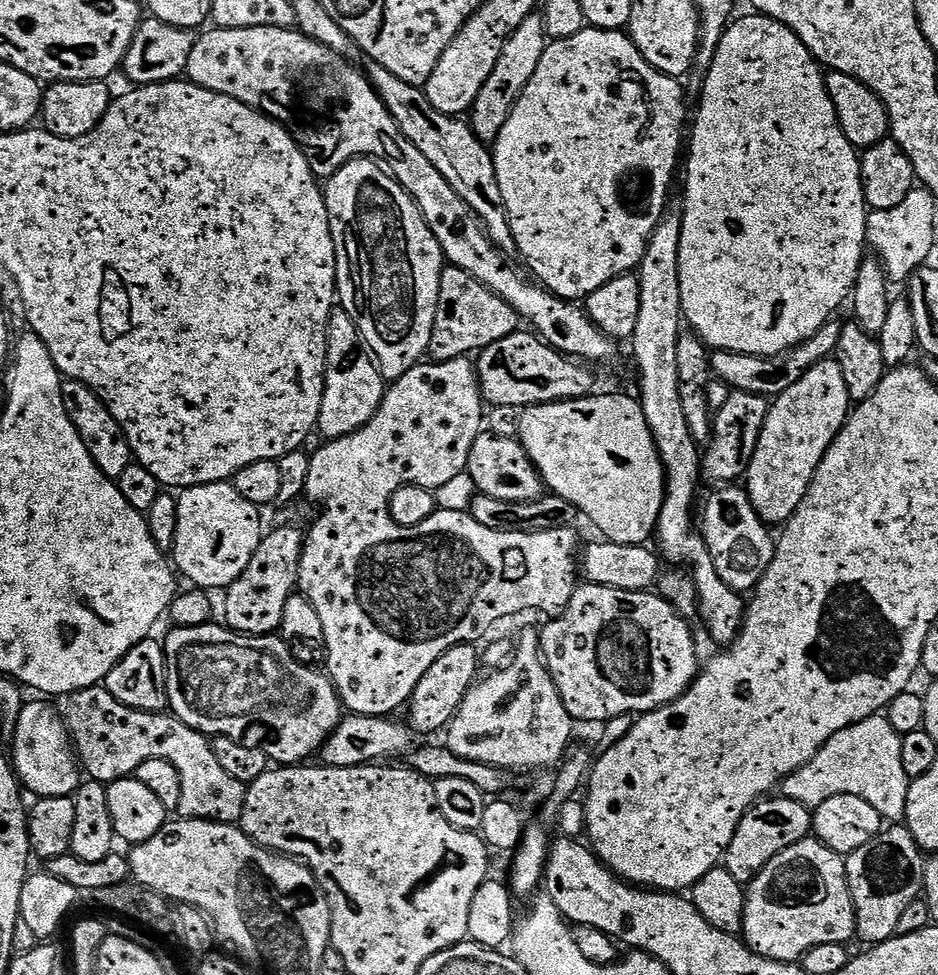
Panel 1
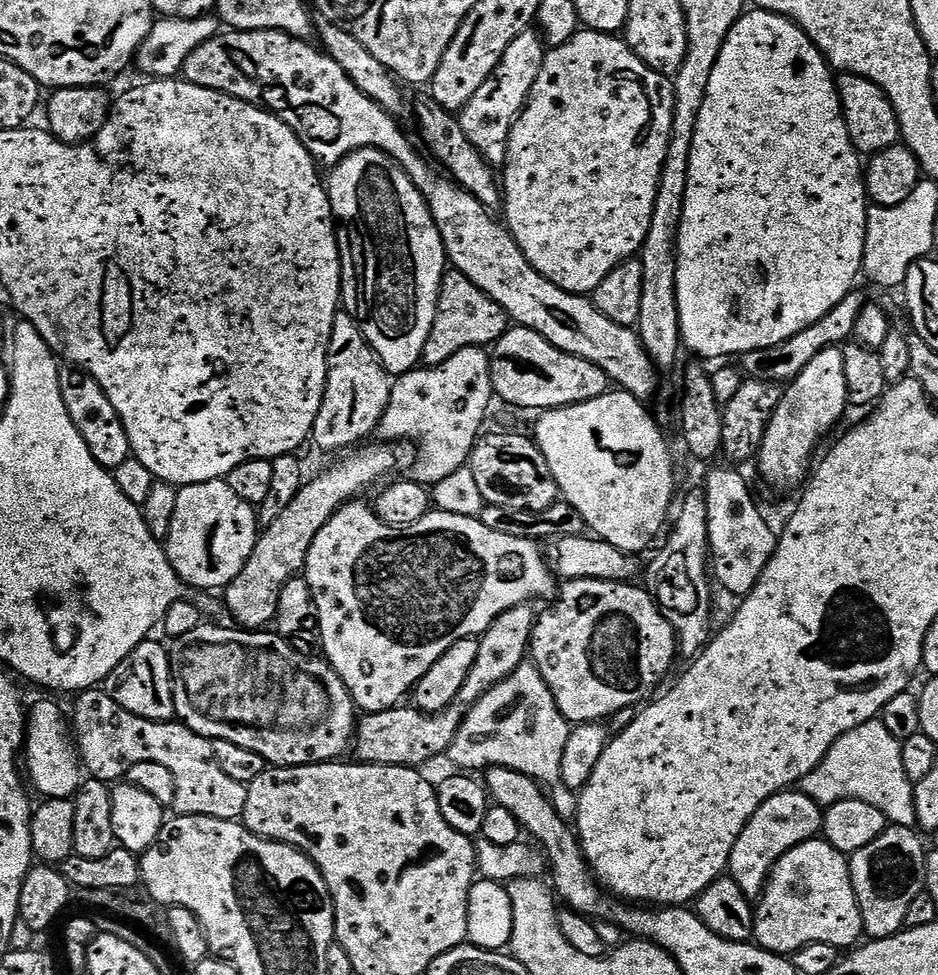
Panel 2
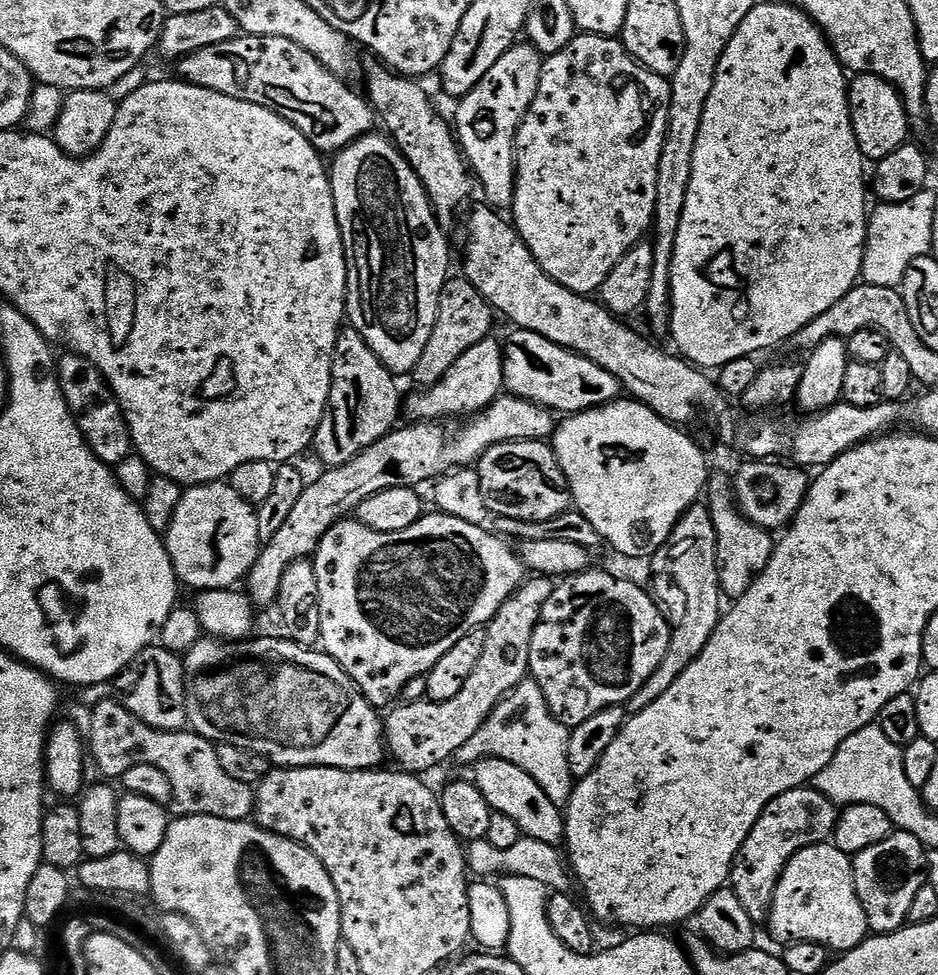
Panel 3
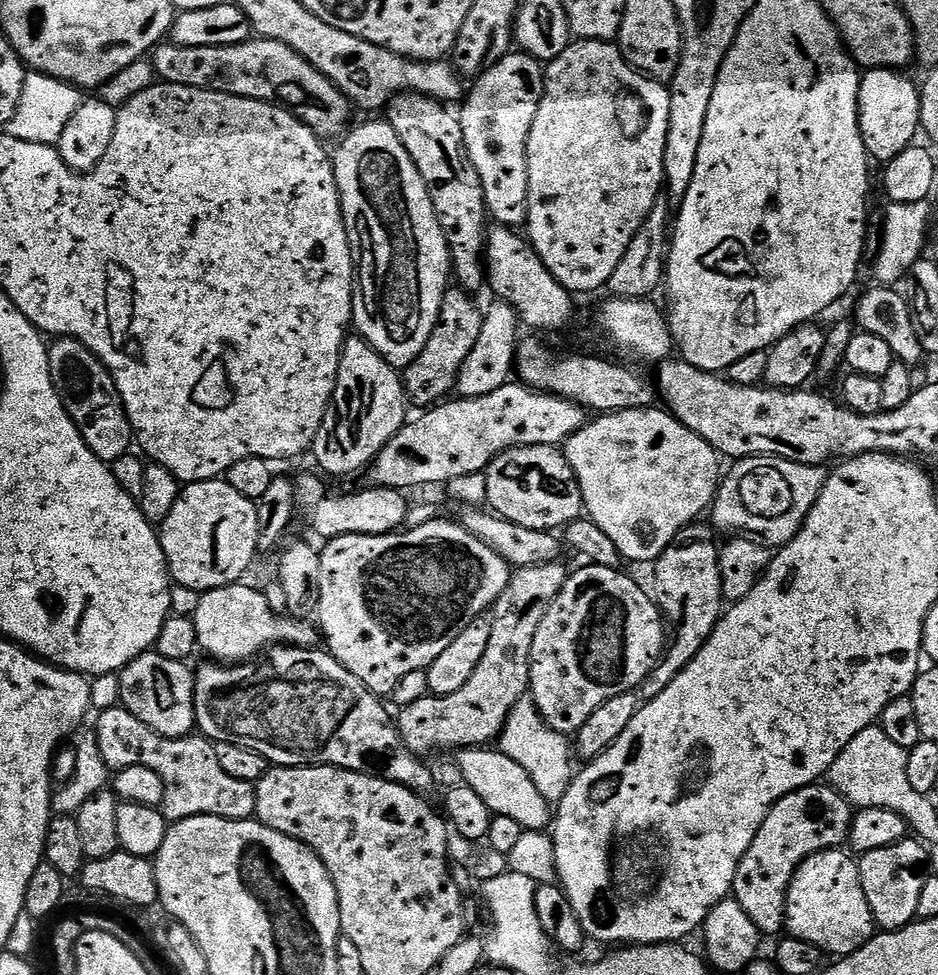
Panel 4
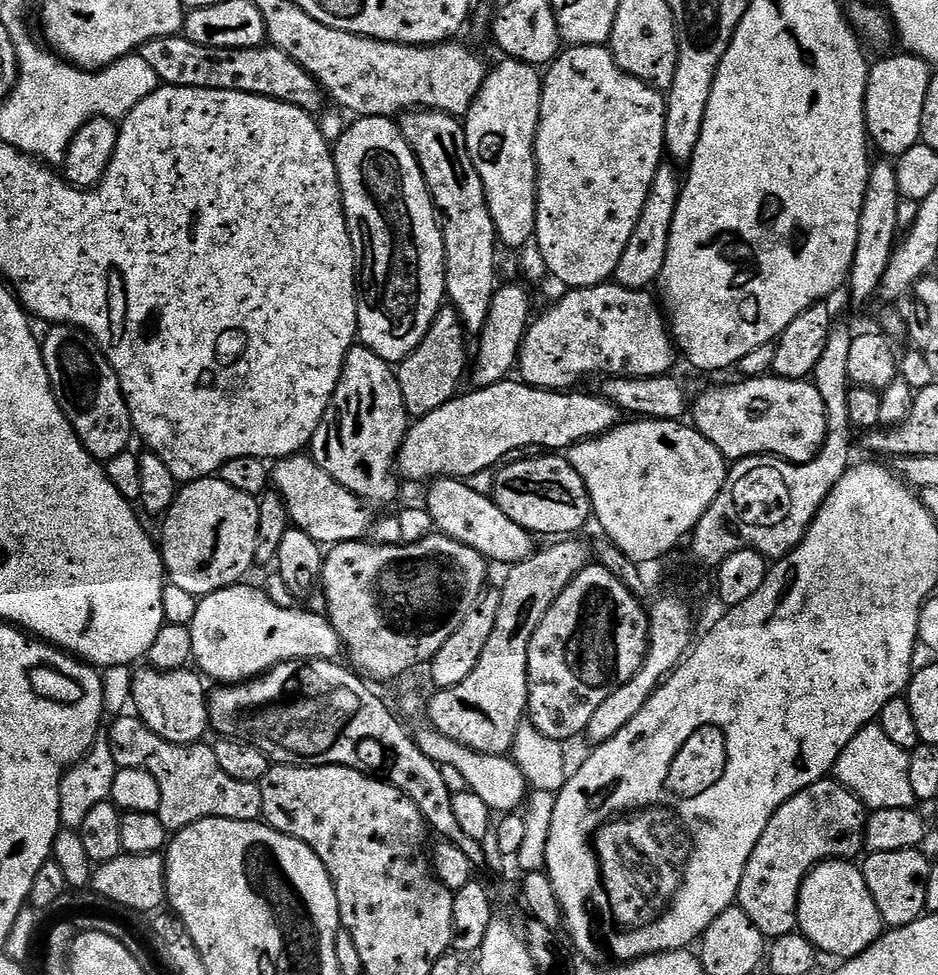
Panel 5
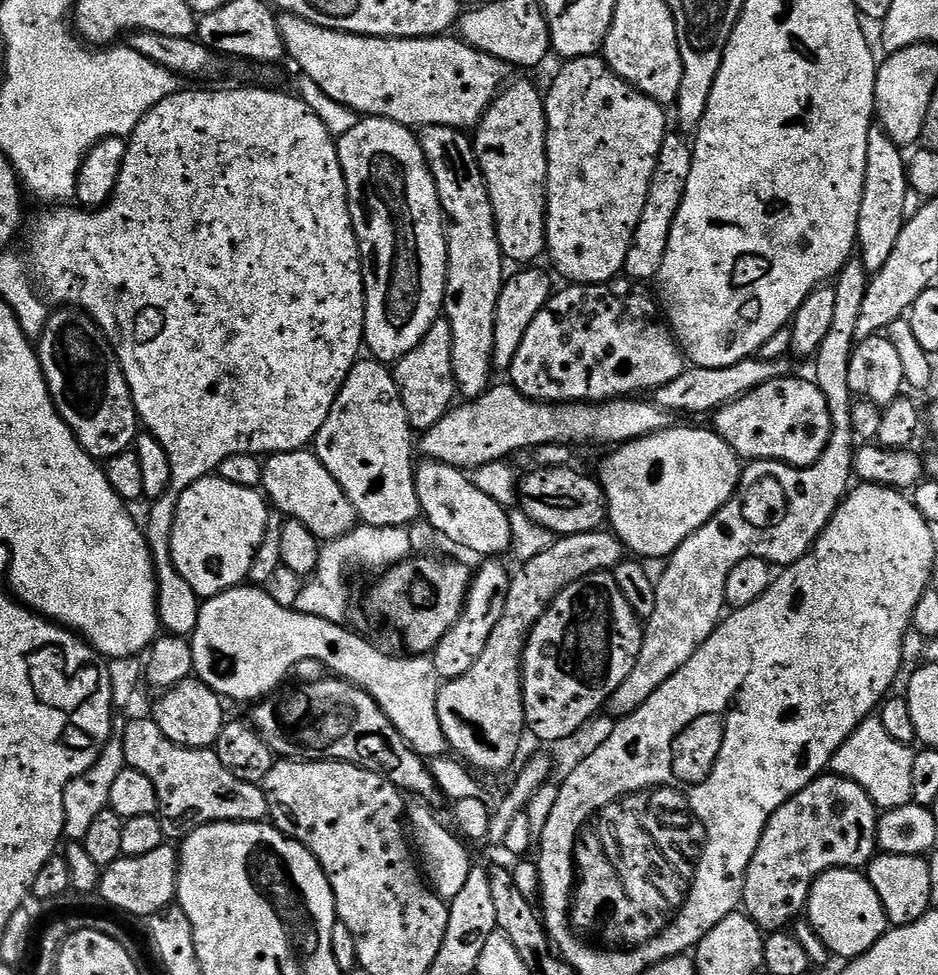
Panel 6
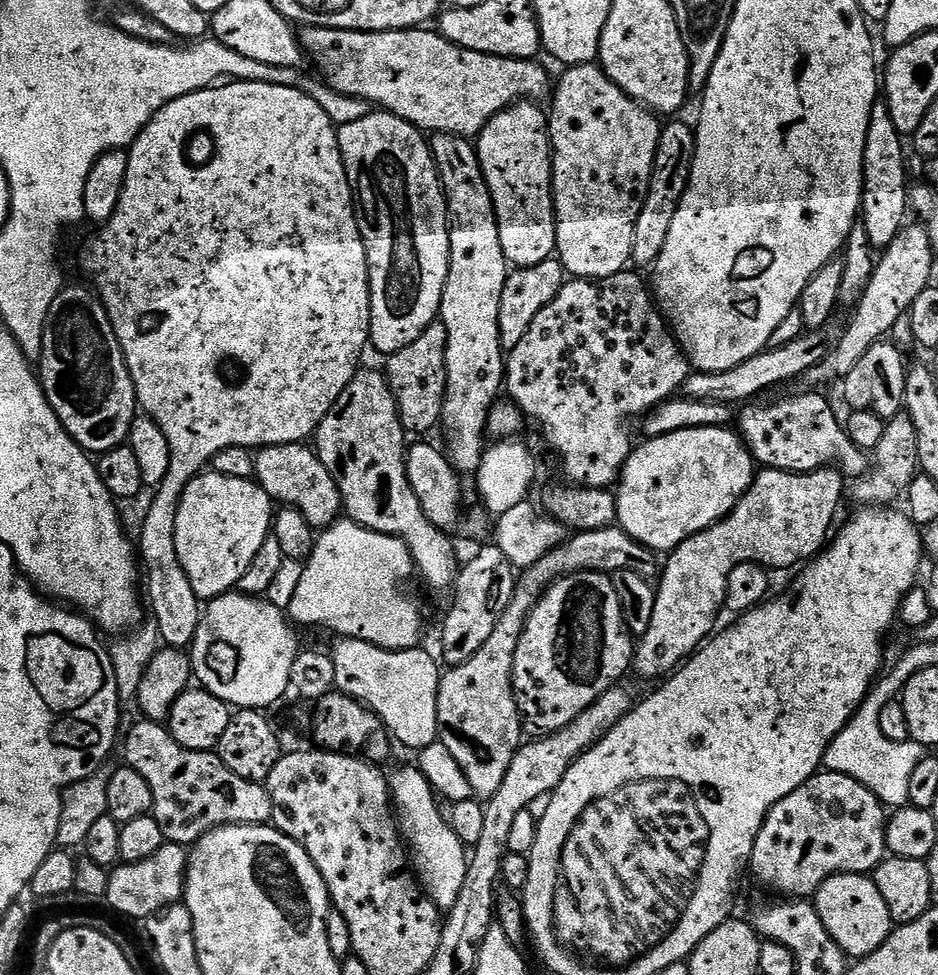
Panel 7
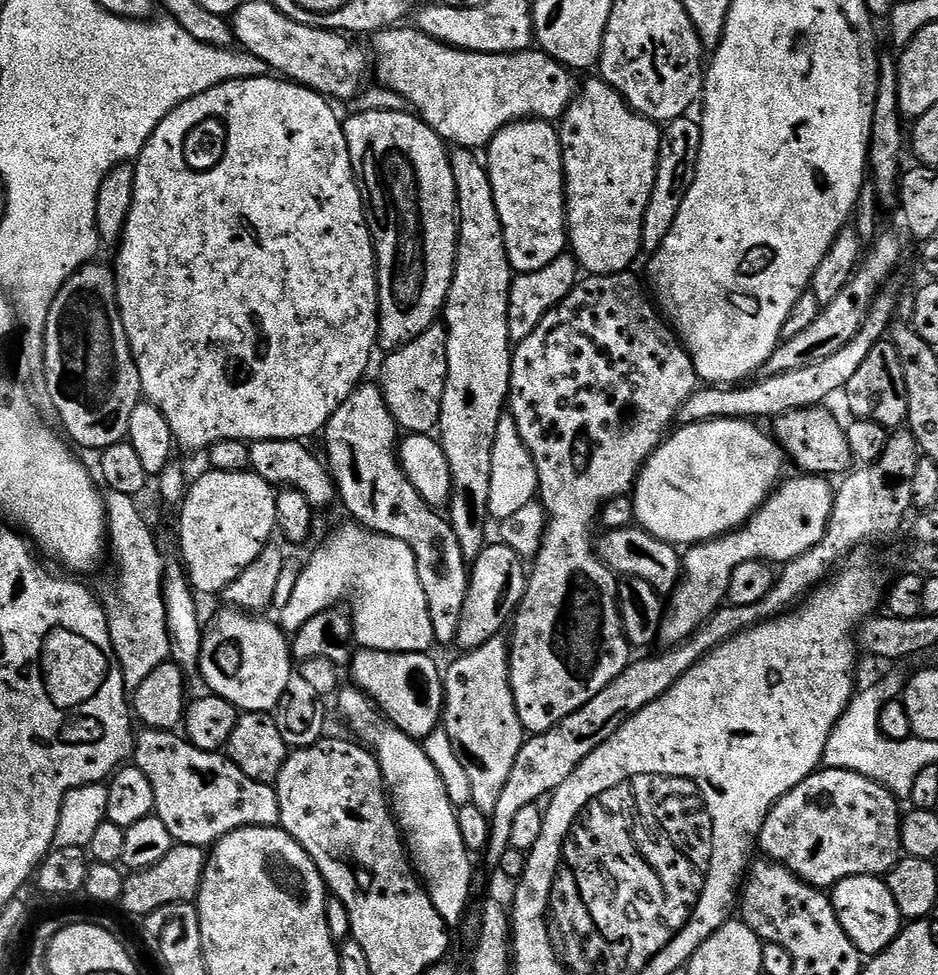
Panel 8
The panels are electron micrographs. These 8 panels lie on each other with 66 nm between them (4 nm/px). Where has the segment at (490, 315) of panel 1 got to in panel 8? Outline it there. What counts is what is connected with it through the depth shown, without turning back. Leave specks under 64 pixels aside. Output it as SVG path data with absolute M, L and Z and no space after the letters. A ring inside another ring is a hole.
M437 322L422 330L418 338L406 342L400 348L391 349L385 355L388 357L380 368L378 387L384 395L384 402L394 418L397 429L408 434L432 434L437 431L442 410L442 394L446 386L447 349L448 330L443 323Z

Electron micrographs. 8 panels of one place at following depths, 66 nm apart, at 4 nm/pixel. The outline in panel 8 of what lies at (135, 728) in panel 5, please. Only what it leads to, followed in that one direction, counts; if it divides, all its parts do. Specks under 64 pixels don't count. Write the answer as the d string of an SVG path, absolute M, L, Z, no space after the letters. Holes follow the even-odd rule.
M144 728L134 740L134 767L142 770L154 789L156 810L154 815L170 830L176 844L189 844L207 849L216 844L234 830L243 828L274 828L279 825L280 811L276 789L271 784L254 782L254 778L246 778L238 766L220 752L198 750L183 735L176 732L163 732L153 728Z

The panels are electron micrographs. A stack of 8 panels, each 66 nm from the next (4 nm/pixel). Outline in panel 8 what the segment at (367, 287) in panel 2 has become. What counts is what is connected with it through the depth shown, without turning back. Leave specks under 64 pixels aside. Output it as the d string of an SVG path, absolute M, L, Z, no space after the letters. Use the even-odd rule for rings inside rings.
M411 111L358 113L348 118L343 125L350 162L360 185L364 217L376 245L376 281L380 291L378 344L381 349L391 350L418 338L422 330L437 323L448 300L458 239L456 187L449 160L450 148Z

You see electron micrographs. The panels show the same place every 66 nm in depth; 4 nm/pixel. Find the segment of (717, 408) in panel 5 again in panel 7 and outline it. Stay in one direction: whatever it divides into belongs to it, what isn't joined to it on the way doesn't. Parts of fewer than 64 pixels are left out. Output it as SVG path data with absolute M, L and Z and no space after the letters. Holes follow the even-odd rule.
M819 391L800 392L797 396L784 396L781 400L776 400L773 404L760 404L764 402L752 402L743 409L744 413L739 413L738 435L743 440L744 445L751 452L757 465L764 468L782 468L785 472L803 473L805 470L815 470L826 461L826 450L830 443L830 432L828 436L828 415L832 408L828 405L828 400L824 396L819 396Z

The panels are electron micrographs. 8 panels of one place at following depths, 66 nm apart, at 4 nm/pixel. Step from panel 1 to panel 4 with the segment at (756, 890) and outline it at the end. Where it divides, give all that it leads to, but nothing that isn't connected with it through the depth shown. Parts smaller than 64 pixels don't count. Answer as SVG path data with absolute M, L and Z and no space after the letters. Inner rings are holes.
M831 848L806 858L806 862L802 862L802 866L798 866L798 870L790 882L788 897L786 898L786 910L784 911L786 932L791 939L810 942L814 946L818 946L820 951L825 954L833 952L833 957L836 958L854 954L878 932L876 919L870 910L870 902L866 902L866 894L862 890L860 865L851 858L853 859L847 851L838 848Z

